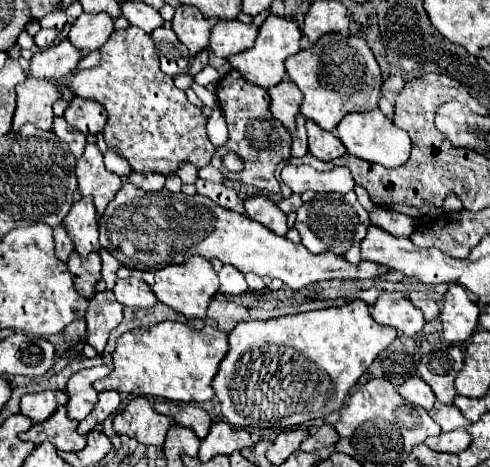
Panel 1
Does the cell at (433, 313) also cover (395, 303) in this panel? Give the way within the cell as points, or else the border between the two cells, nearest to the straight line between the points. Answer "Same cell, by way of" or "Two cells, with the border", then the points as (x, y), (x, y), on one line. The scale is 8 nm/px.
Two cells, with the border (407, 295), (409, 301), (411, 301), (411, 303), (413, 303), (415, 307), (418, 307), (423, 312), (426, 322)

